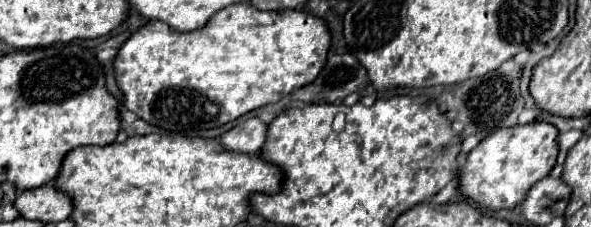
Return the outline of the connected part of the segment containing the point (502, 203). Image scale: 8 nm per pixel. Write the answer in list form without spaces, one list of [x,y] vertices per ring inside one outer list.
[[[545,121],[513,125],[511,129],[491,133],[467,155],[465,163],[457,171],[461,197],[489,211],[517,207],[527,191],[553,169],[559,153],[557,135],[559,131]]]

